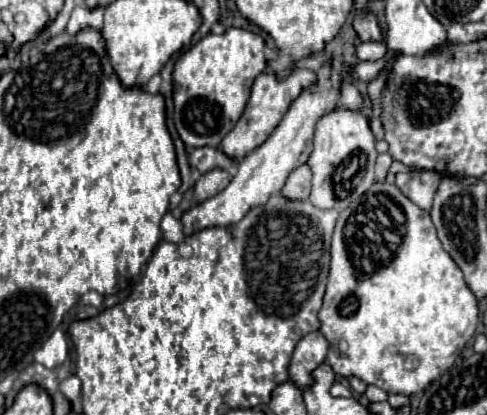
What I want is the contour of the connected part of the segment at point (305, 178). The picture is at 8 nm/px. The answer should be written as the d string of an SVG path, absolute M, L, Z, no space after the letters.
M304 163L302 167L294 169L288 179L286 179L286 185L282 189L282 195L286 195L288 199L308 199L310 195L310 167L308 163Z

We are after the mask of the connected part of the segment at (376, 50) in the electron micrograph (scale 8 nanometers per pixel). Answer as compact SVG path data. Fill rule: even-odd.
M366 41L356 47L356 55L360 59L368 59L368 61L376 61L376 59L384 57L384 53L386 53L384 41Z

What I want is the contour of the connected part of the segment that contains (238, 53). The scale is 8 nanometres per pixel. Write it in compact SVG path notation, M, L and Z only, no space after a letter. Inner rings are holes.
M228 29L222 35L206 35L192 45L174 67L174 125L188 147L218 147L224 135L240 119L252 79L266 71L264 39L246 29Z

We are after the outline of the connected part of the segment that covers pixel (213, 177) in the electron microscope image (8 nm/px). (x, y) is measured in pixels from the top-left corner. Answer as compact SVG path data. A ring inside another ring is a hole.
M214 169L214 171L204 173L194 185L196 201L200 203L208 197L214 197L218 191L222 191L226 187L226 183L230 183L230 179L232 179L232 175L228 171L222 171L222 169Z

